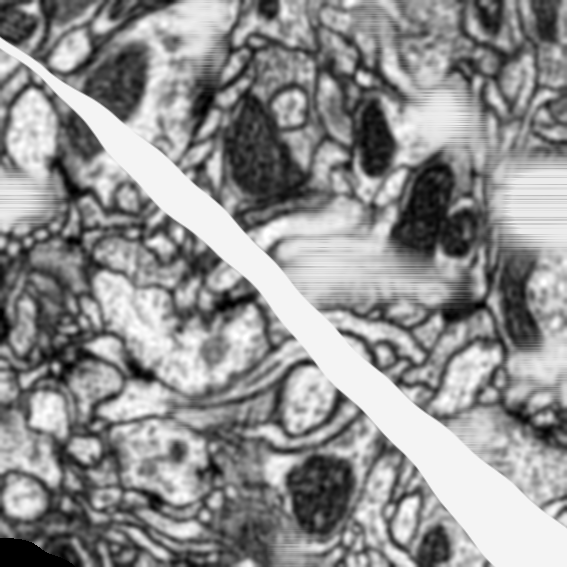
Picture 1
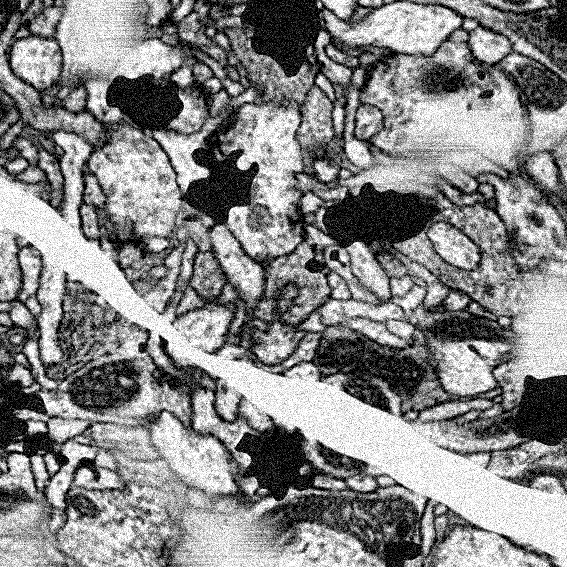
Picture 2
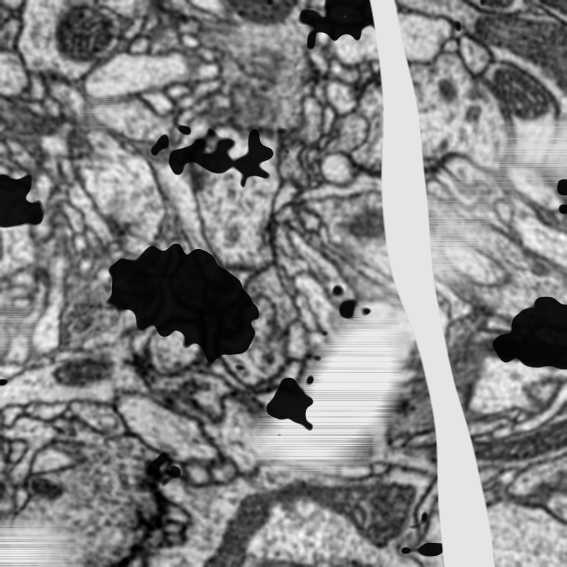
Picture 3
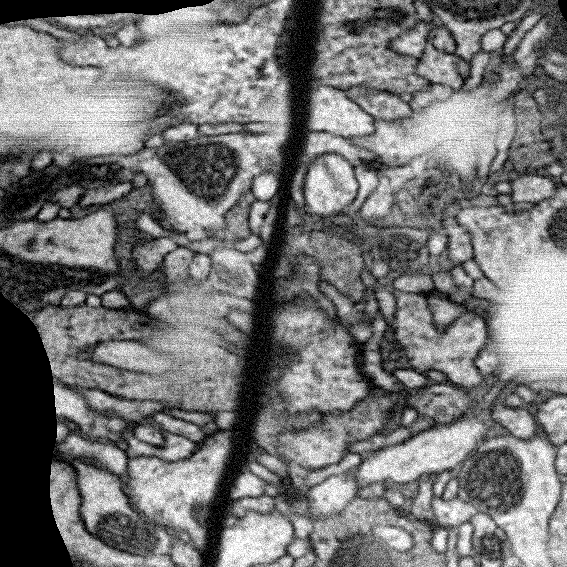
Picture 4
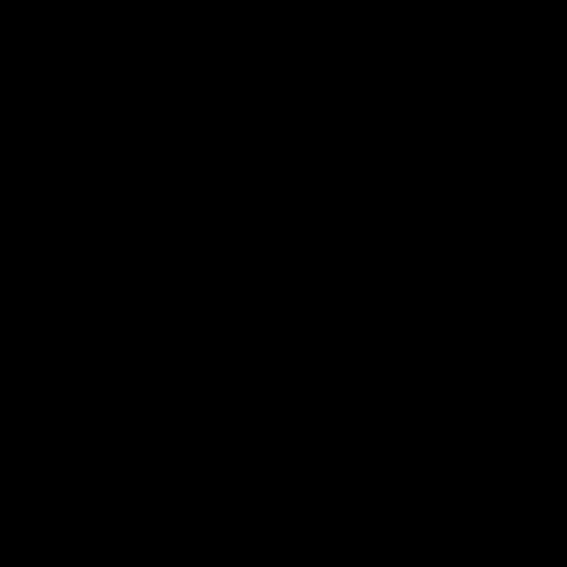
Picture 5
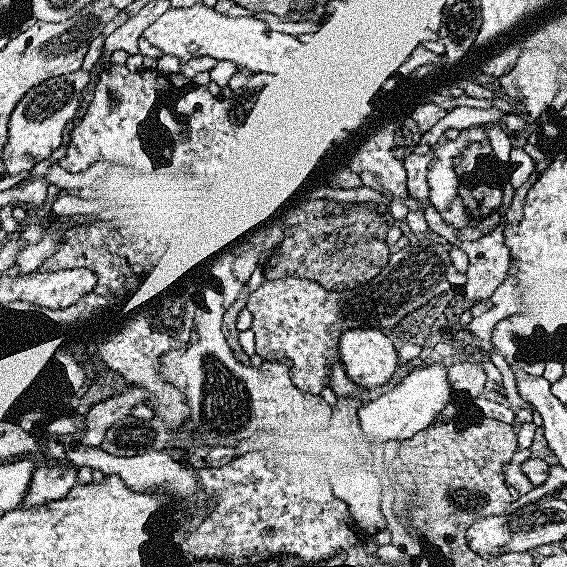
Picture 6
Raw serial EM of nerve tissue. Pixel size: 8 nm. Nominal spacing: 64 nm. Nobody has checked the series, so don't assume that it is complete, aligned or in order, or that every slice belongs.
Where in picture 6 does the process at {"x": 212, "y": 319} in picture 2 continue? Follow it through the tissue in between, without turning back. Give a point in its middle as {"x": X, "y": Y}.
{"x": 369, "y": 361}

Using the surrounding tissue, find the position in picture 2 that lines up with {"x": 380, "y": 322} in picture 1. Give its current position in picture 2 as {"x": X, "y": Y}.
{"x": 255, "y": 337}

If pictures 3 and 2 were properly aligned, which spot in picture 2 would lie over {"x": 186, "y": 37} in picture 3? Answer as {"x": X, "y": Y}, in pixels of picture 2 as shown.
{"x": 214, "y": 23}

